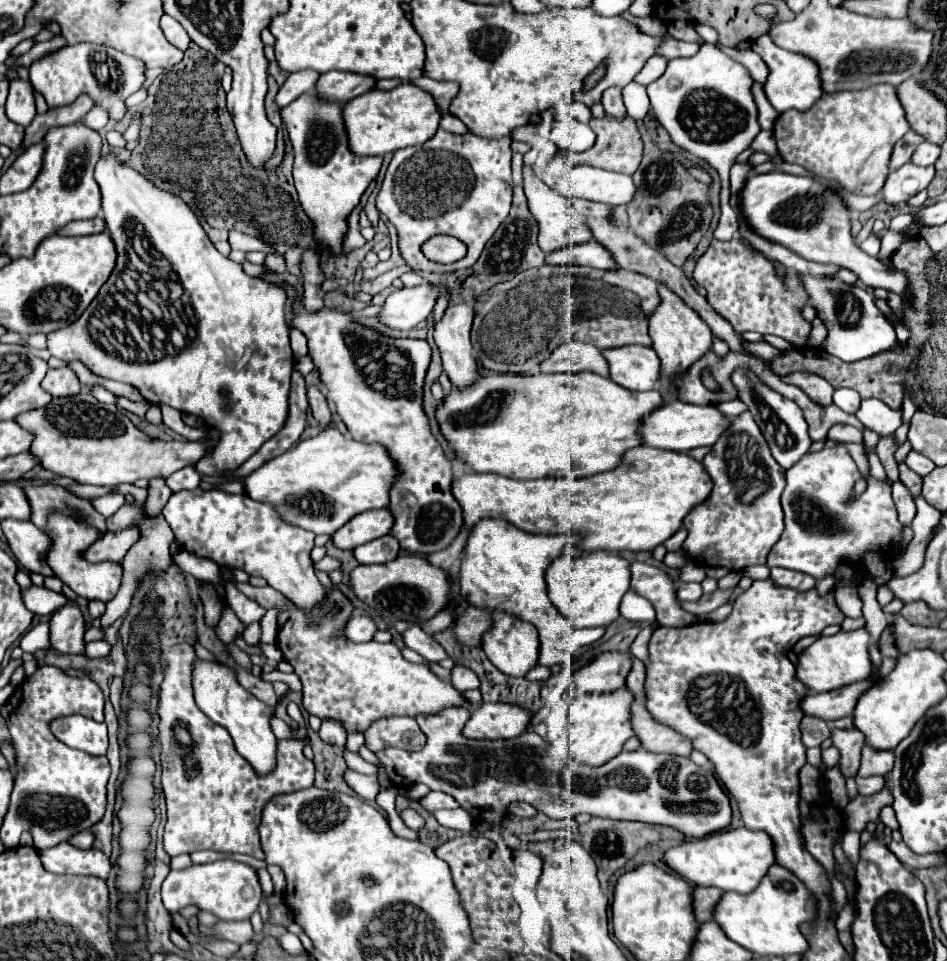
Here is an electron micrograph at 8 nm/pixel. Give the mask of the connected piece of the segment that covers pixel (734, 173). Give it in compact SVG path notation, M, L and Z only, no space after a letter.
M734 164L732 168L730 168L730 190L732 190L732 194L730 194L730 204L732 204L732 208L736 210L736 204L734 204L734 192L738 192L738 188L742 186L742 180L746 180L746 176L750 174L750 164Z

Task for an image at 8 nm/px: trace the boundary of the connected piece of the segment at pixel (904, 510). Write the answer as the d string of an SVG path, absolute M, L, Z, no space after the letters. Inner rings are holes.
M894 482L892 484L892 498L898 510L898 520L904 526L910 526L914 514L916 514L916 506L914 506L914 498L910 496L908 488L902 482Z

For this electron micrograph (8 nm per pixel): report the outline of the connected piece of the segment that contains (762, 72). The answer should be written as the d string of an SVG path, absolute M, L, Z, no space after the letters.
M718 46L718 48L720 48L722 52L726 52L730 58L736 58L740 64L744 64L756 82L760 82L760 84L766 82L768 68L766 68L766 64L762 62L762 58L760 58L756 52L752 52L752 50L738 52L736 48L726 48L726 46Z

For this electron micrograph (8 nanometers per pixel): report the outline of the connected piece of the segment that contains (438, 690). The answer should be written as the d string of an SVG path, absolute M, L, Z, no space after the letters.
M236 582L236 588L264 608L272 606L282 610L278 616L276 644L302 682L302 708L310 716L340 722L346 734L352 734L364 732L380 718L436 714L446 706L468 706L464 696L456 692L450 682L434 676L424 664L404 660L394 644L354 644L344 638L336 638L352 614L352 604L342 592L330 590L326 600L318 606L318 610L314 610L312 618L306 618L302 610L270 586L256 588L250 582Z

